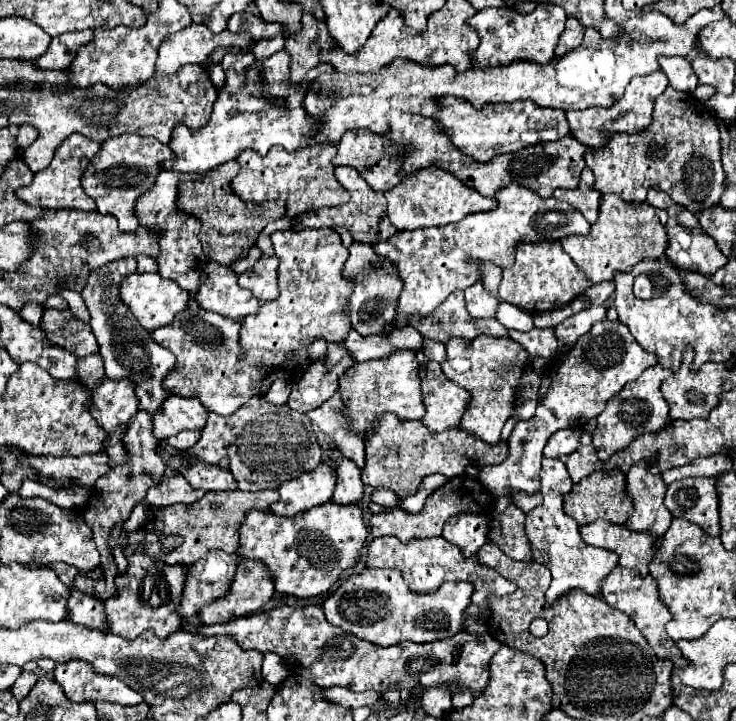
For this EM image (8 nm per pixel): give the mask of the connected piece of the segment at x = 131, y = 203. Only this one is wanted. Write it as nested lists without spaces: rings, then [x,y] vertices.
[[[113,136],[101,144],[101,152],[87,166],[81,184],[85,192],[97,202],[97,210],[101,214],[115,216],[119,222],[119,230],[133,232],[139,226],[139,220],[135,216],[135,202],[155,184],[157,174],[163,170],[163,162],[171,160],[171,156],[175,154],[169,146],[159,144],[159,140],[151,140],[149,136]]]

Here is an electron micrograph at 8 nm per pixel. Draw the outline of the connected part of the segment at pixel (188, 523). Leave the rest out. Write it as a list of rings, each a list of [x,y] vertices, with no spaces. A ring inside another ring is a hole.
[[[263,490],[263,492],[207,492],[199,502],[195,504],[173,504],[167,508],[149,508],[145,530],[149,532],[143,550],[149,556],[159,556],[167,564],[193,564],[207,556],[211,550],[223,550],[229,554],[237,554],[239,548],[239,526],[243,524],[249,510],[259,512],[271,512],[271,504],[279,500],[277,490]],[[161,534],[181,534],[185,536],[185,542],[175,548],[173,552],[165,554],[163,546],[159,544]]]

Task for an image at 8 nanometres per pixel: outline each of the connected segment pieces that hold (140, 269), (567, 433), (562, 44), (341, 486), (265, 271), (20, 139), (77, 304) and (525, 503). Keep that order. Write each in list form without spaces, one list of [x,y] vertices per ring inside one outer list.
[[[137,256],[137,272],[143,274],[143,272],[157,272],[157,260],[151,258],[151,256]]]
[[[567,428],[567,430],[559,430],[555,432],[555,436],[551,436],[551,440],[545,446],[545,456],[547,458],[565,458],[571,452],[575,452],[579,448],[579,434],[581,430],[577,428]]]
[[[567,18],[567,26],[559,38],[559,46],[555,48],[555,54],[561,56],[575,50],[583,42],[583,32],[585,32],[583,26],[575,18]]]
[[[333,450],[329,456],[335,462],[335,470],[337,470],[337,486],[331,502],[339,506],[359,504],[363,498],[361,470],[351,460],[347,460],[339,450]]]
[[[277,256],[259,258],[251,270],[239,274],[241,288],[251,290],[253,296],[259,298],[261,302],[275,300],[275,296],[279,296],[277,266],[279,266],[279,258]]]
[[[19,126],[19,132],[17,132],[17,146],[19,146],[21,150],[29,148],[29,146],[35,142],[35,138],[37,138],[37,132],[35,132],[33,128],[29,128],[29,126]]]
[[[65,288],[65,290],[61,290],[61,292],[59,292],[59,296],[61,296],[61,298],[63,298],[67,304],[69,304],[71,312],[73,312],[73,314],[75,314],[79,320],[89,322],[89,312],[87,312],[85,302],[83,302],[83,298],[81,298],[81,294],[79,294],[79,292]]]
[[[511,492],[511,504],[517,506],[519,510],[523,510],[525,514],[531,512],[535,506],[541,504],[541,498],[539,498],[539,492],[535,494],[521,494],[521,492]]]

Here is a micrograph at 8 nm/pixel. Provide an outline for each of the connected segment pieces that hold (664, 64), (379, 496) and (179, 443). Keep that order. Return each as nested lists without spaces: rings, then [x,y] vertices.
[[[659,56],[659,66],[667,74],[669,84],[681,92],[693,92],[697,88],[697,76],[691,62],[683,56]]]
[[[377,488],[377,490],[373,492],[371,500],[377,502],[377,504],[381,504],[381,506],[391,506],[391,508],[395,508],[397,502],[399,502],[399,496],[395,496],[395,492],[391,492],[389,488]]]
[[[183,430],[175,436],[169,438],[167,444],[171,444],[173,448],[179,448],[179,450],[189,450],[191,446],[195,446],[201,438],[201,430]]]

